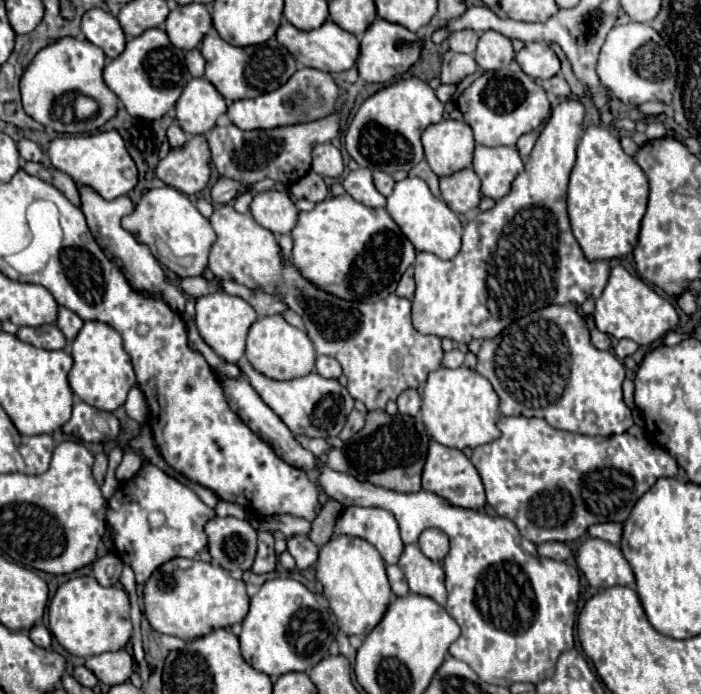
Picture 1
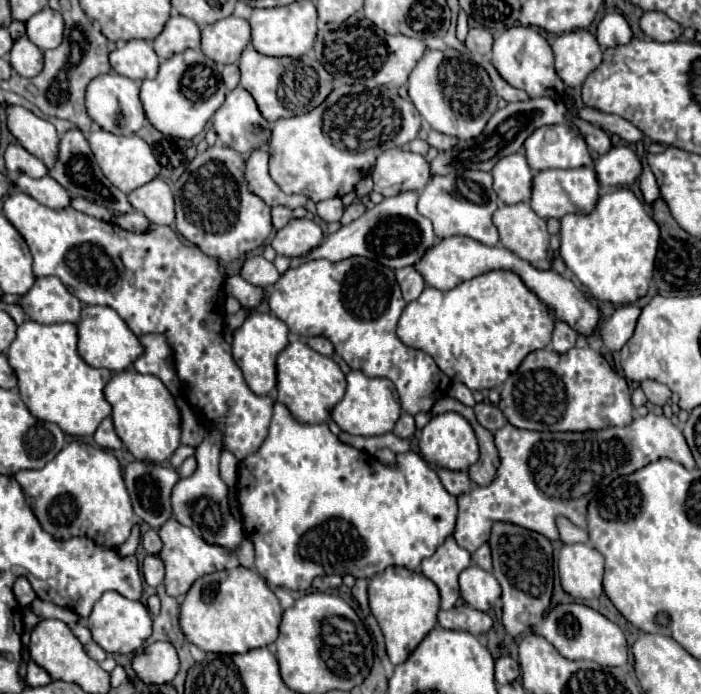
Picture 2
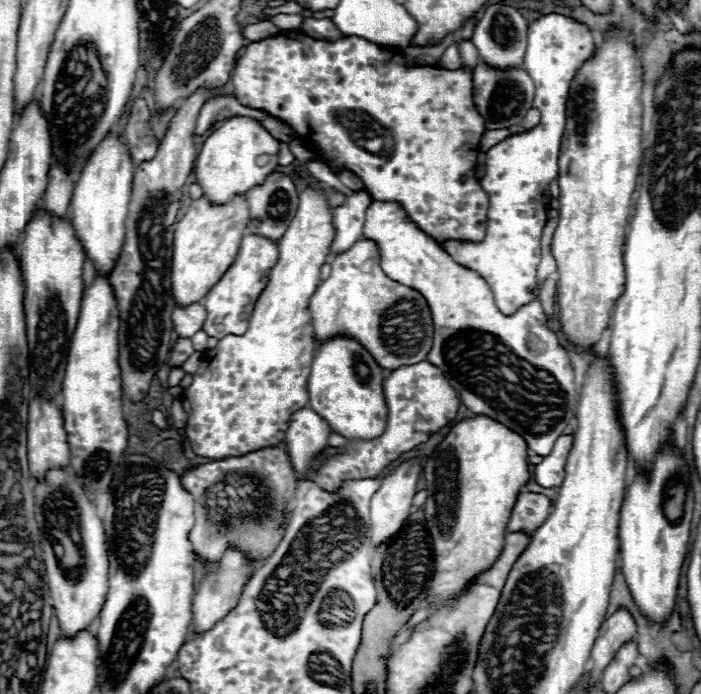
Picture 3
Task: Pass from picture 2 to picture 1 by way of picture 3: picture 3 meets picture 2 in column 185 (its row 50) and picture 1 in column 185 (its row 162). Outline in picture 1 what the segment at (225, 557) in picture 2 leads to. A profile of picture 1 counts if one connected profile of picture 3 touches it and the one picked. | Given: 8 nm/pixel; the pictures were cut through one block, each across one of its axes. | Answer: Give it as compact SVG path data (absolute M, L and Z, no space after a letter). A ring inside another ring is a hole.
M144 464L130 480L120 482L118 490L108 500L106 528L112 530L114 548L122 562L130 564L136 582L144 584L164 562L176 556L194 558L206 546L204 526L214 516L214 510L206 506L194 490L174 480L158 466Z

